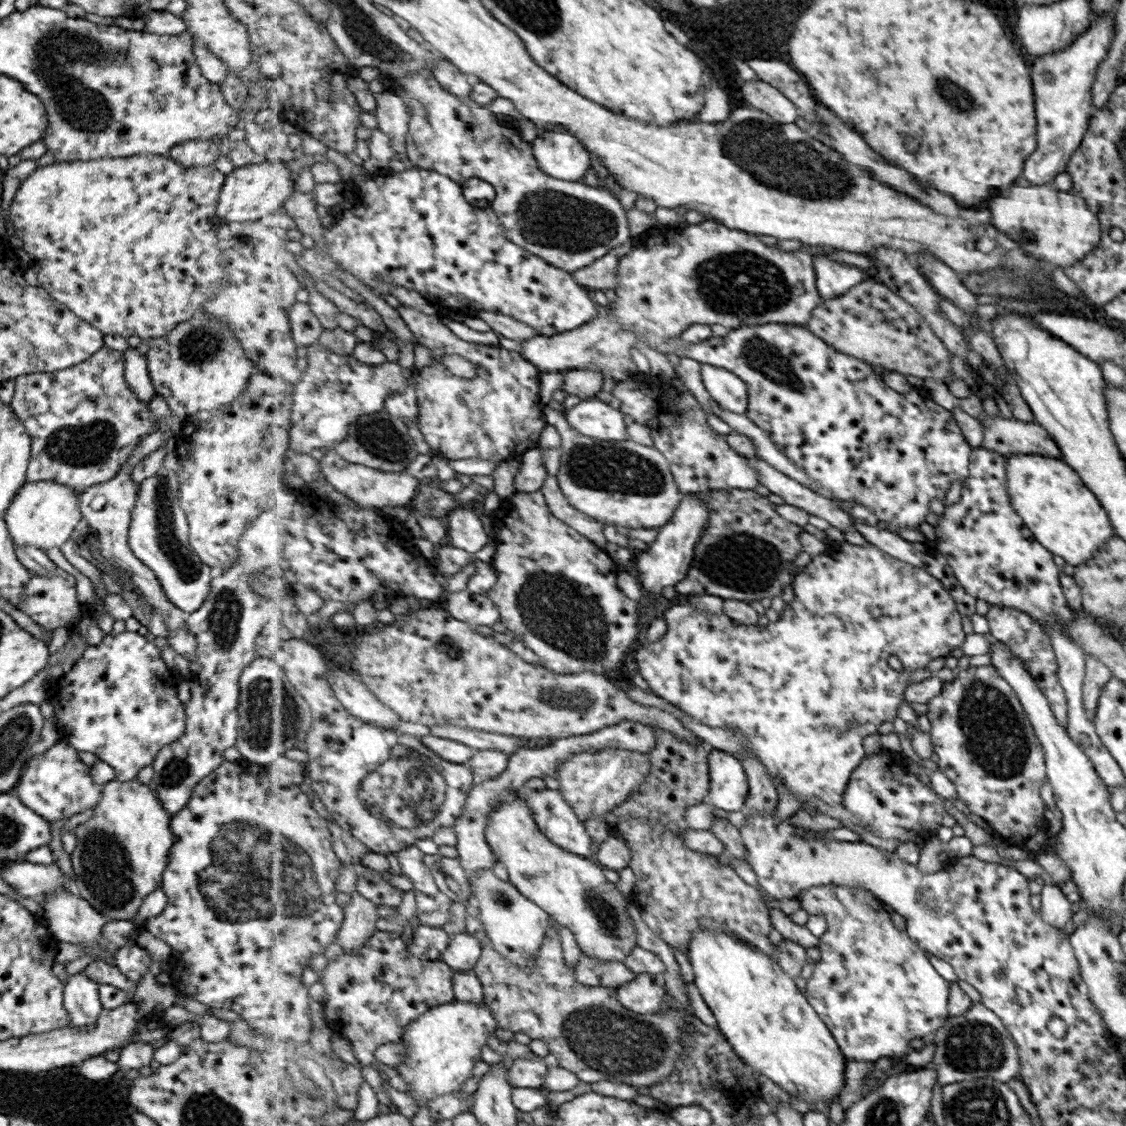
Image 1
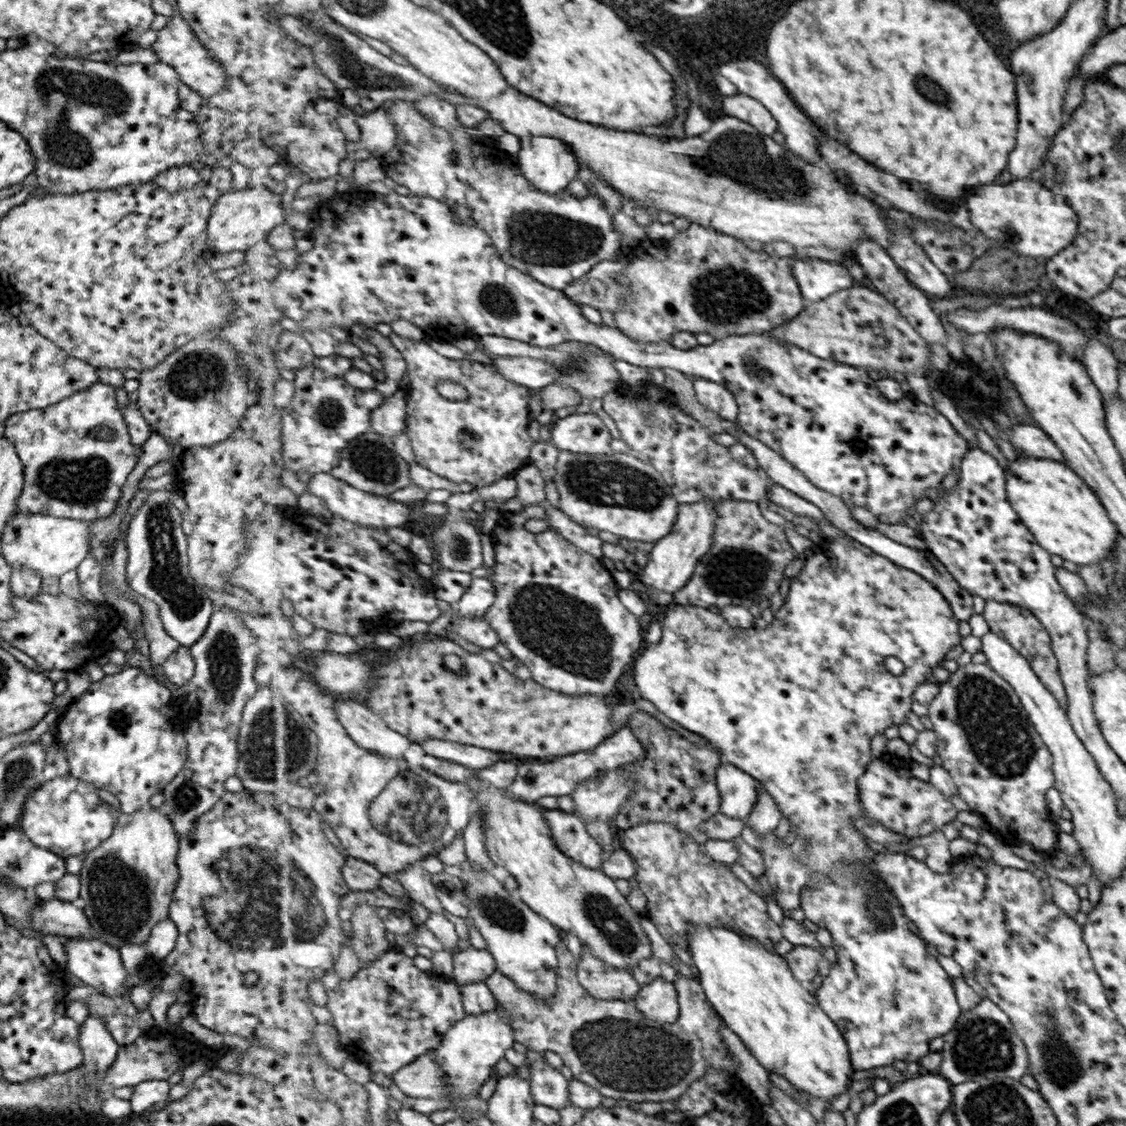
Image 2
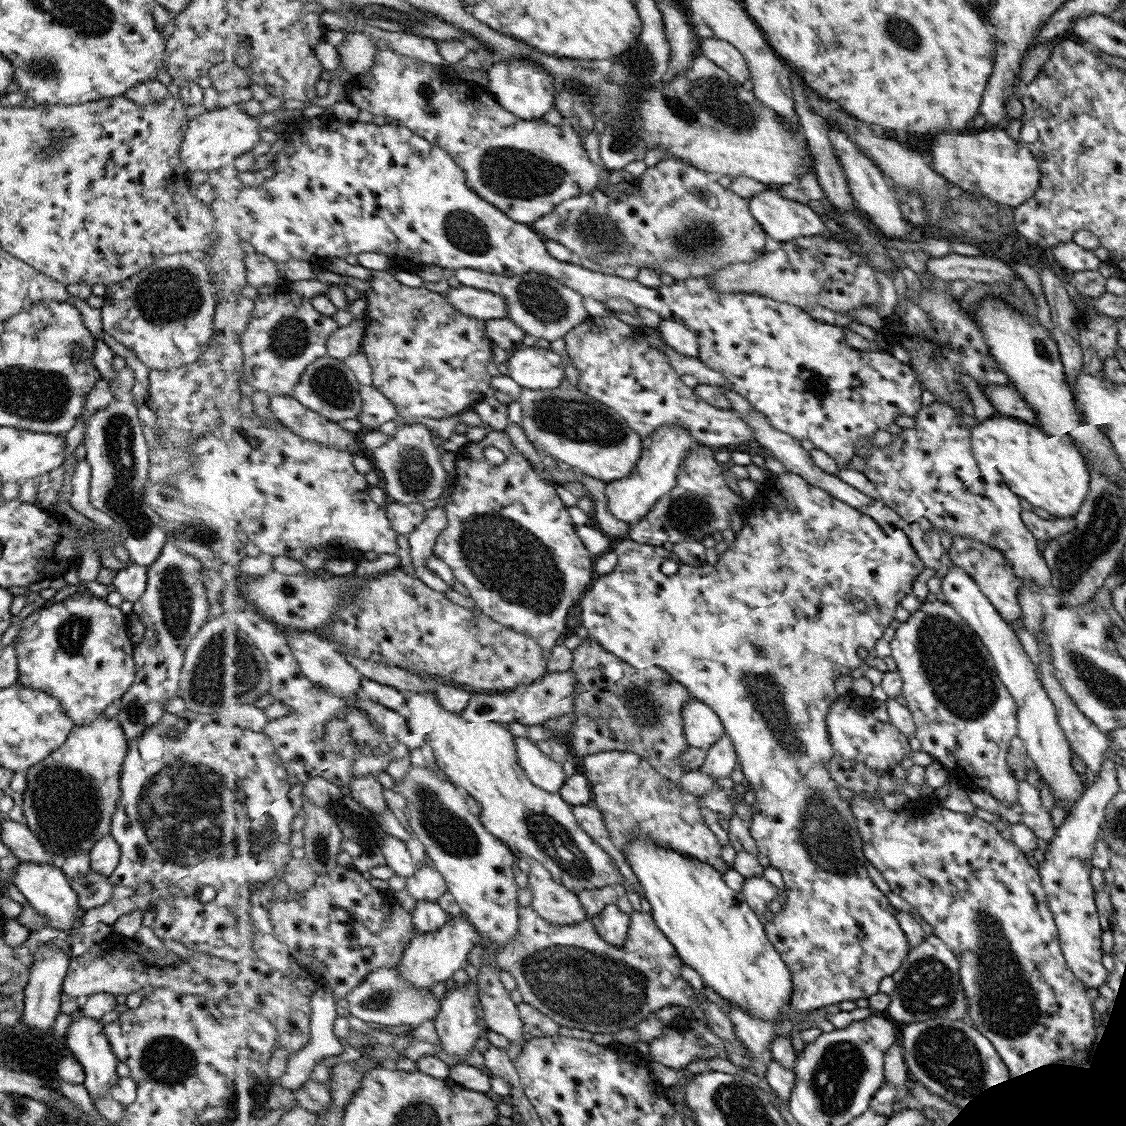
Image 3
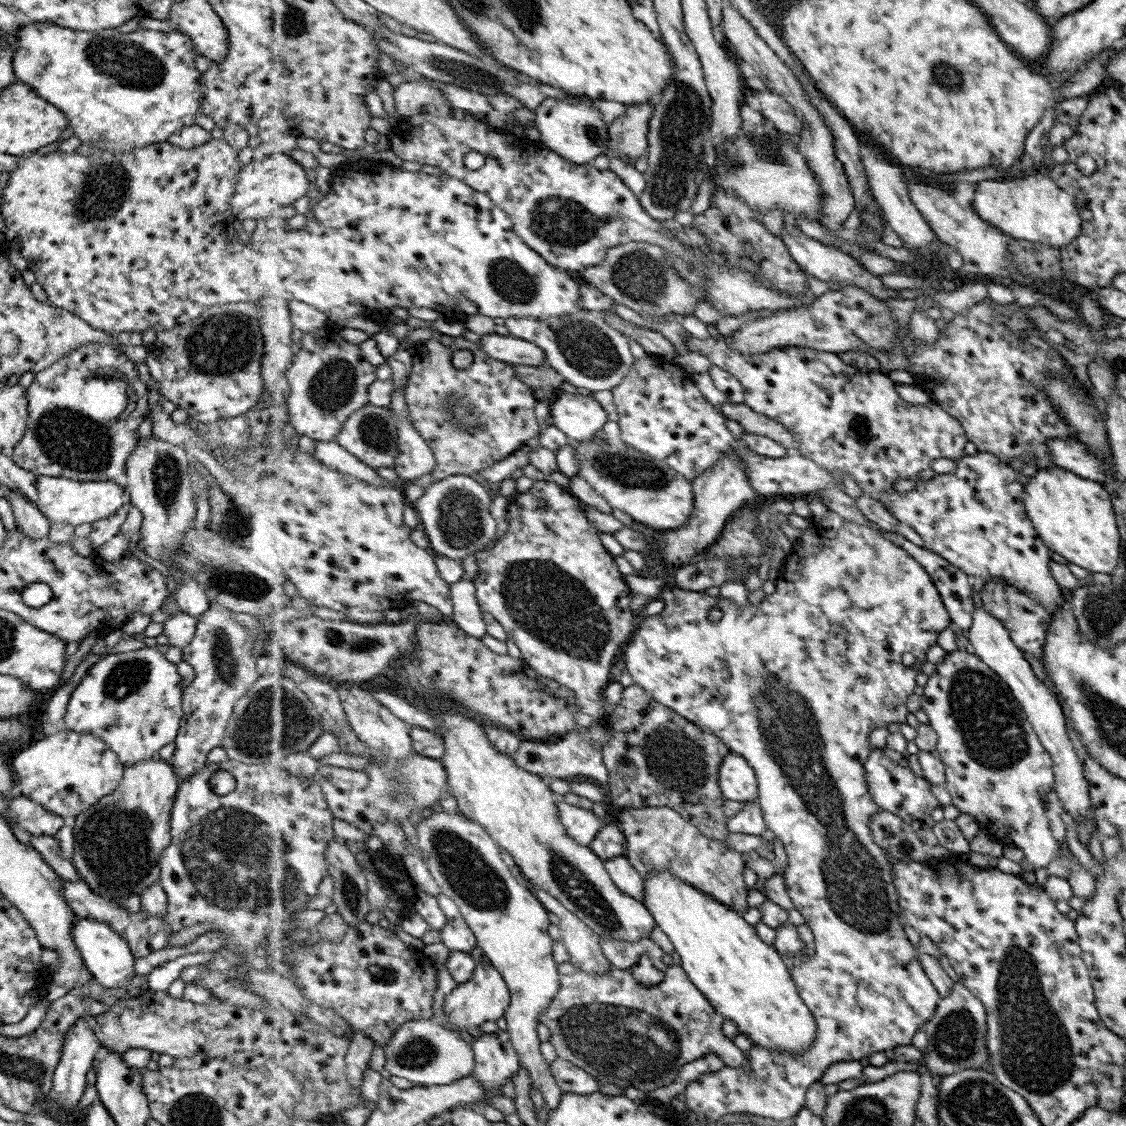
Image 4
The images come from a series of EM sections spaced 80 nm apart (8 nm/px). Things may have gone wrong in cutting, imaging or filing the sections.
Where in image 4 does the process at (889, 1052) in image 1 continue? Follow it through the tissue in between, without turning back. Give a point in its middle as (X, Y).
(795, 685)

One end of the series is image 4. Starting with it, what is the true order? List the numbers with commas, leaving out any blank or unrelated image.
4, 3, 2, 1

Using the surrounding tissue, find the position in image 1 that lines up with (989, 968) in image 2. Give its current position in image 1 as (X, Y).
(976, 967)

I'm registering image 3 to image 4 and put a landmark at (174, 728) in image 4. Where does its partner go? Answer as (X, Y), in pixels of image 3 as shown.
(127, 678)

